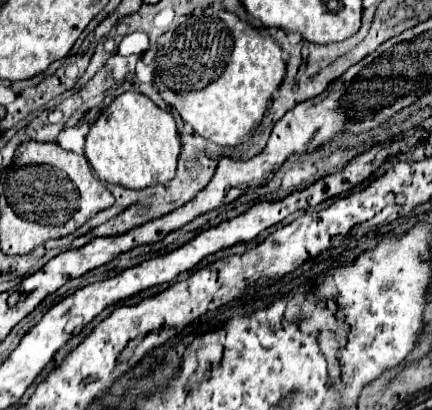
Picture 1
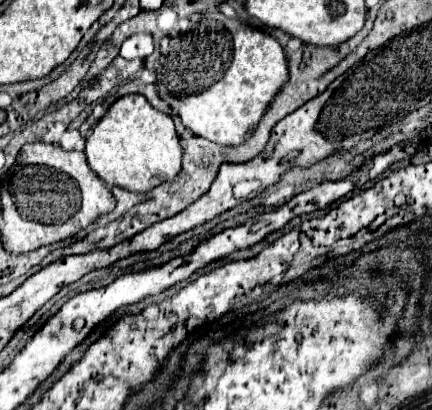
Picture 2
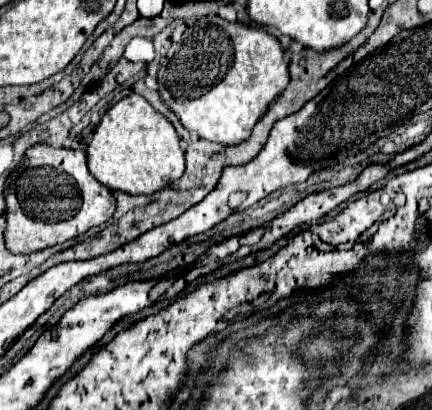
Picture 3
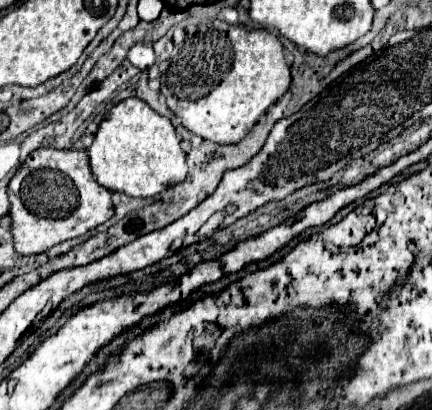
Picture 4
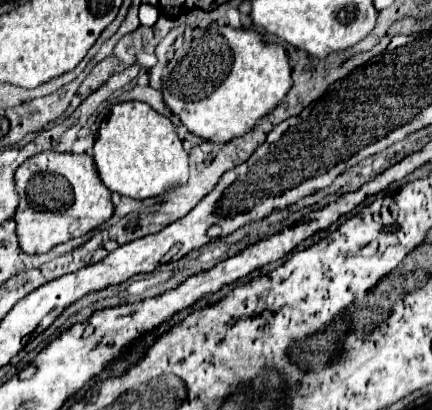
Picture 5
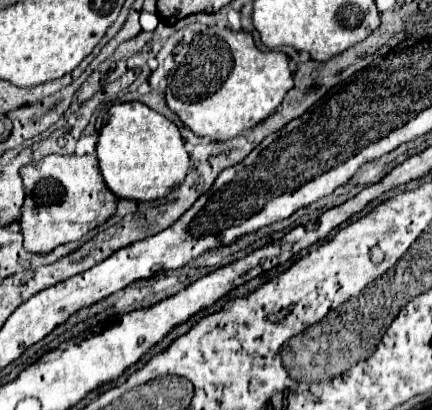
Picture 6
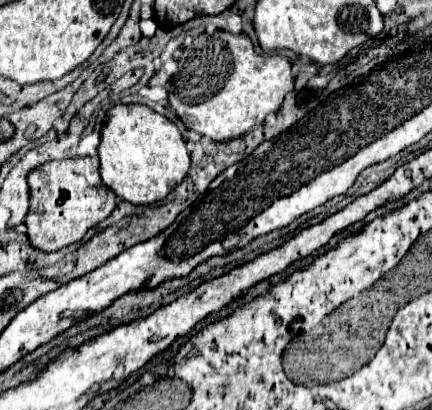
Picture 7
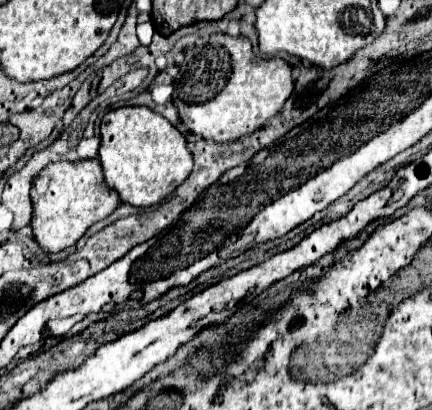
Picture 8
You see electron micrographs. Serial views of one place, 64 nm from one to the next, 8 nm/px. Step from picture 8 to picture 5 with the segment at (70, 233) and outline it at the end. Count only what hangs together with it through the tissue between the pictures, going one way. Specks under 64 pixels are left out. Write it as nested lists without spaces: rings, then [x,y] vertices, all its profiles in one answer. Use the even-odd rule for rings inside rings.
[[[36,154],[16,170],[16,186],[20,194],[14,216],[16,234],[26,254],[44,254],[70,238],[84,236],[114,214],[110,190],[98,178],[90,154]]]

